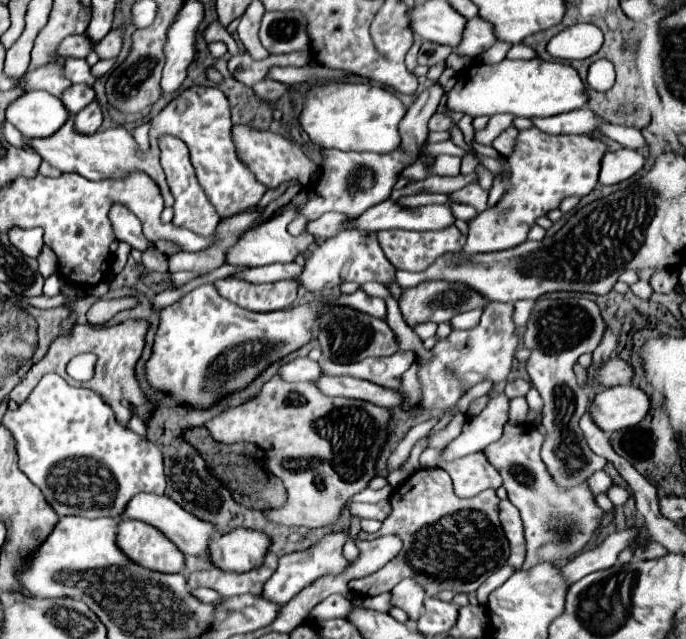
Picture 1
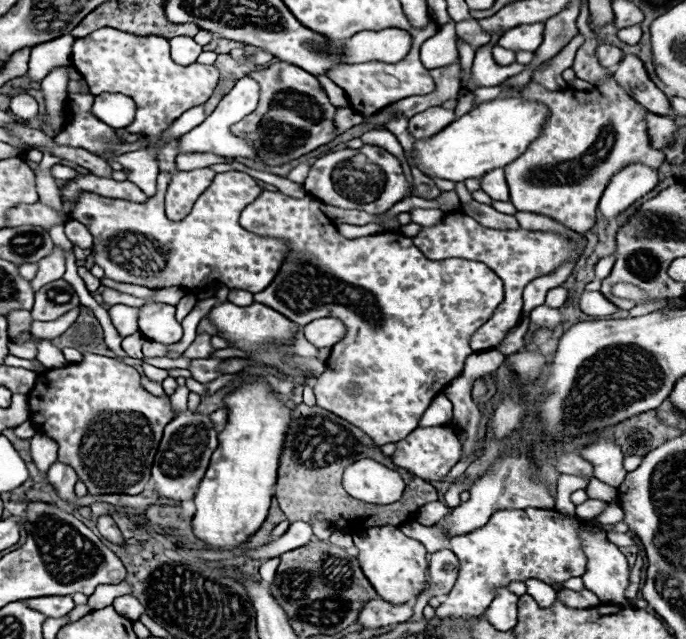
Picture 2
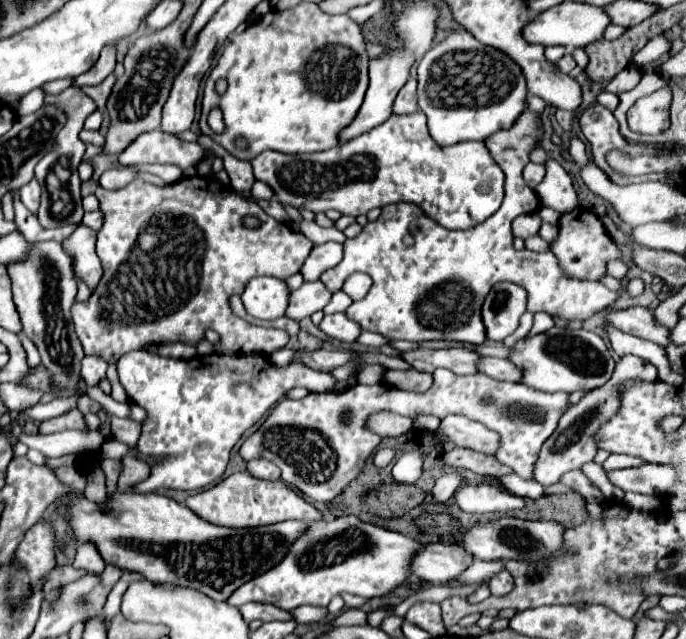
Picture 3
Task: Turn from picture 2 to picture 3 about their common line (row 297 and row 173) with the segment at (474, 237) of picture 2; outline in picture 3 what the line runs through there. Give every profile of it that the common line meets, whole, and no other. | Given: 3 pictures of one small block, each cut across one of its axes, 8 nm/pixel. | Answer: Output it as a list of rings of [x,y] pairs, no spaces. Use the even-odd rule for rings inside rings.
[[[528,106],[520,116],[520,120],[508,128],[500,130],[492,136],[488,136],[486,144],[496,160],[496,164],[502,168],[506,174],[506,184],[504,184],[504,202],[496,214],[492,214],[488,220],[482,224],[470,228],[470,230],[446,230],[440,224],[432,222],[430,218],[424,216],[416,204],[408,202],[398,202],[382,208],[382,214],[378,220],[368,222],[364,230],[353,239],[344,242],[343,259],[334,268],[328,269],[320,276],[320,280],[330,290],[331,293],[339,291],[350,274],[354,272],[366,272],[374,284],[370,292],[360,301],[353,302],[346,310],[346,315],[351,320],[356,320],[364,330],[368,332],[378,332],[382,336],[388,336],[390,340],[412,340],[412,342],[424,342],[424,340],[456,340],[456,342],[466,342],[466,344],[476,344],[484,342],[484,326],[480,324],[480,308],[482,302],[488,294],[488,290],[502,280],[514,282],[522,286],[528,292],[528,310],[530,312],[548,312],[548,314],[560,314],[566,320],[578,318],[584,320],[592,316],[598,310],[608,308],[618,294],[602,286],[600,282],[592,280],[578,280],[566,276],[564,268],[558,264],[556,256],[552,252],[518,252],[512,246],[512,220],[520,214],[528,214],[540,208],[540,200],[534,190],[530,190],[524,180],[522,180],[522,170],[530,162],[528,154],[530,150],[539,145],[544,132],[541,116],[530,112]]]

